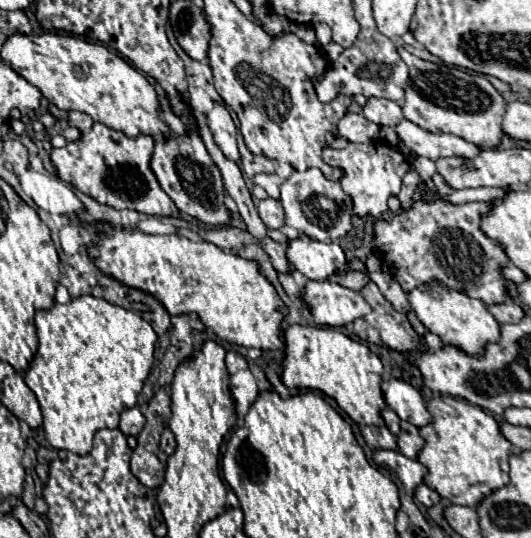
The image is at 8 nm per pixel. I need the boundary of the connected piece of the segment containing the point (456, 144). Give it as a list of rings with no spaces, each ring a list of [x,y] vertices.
[[[402,121],[400,125],[396,125],[396,133],[408,149],[412,149],[416,155],[430,157],[432,161],[440,157],[454,157],[454,155],[472,159],[478,155],[478,147],[474,143],[468,143],[450,133],[430,133],[414,125],[412,121]]]

